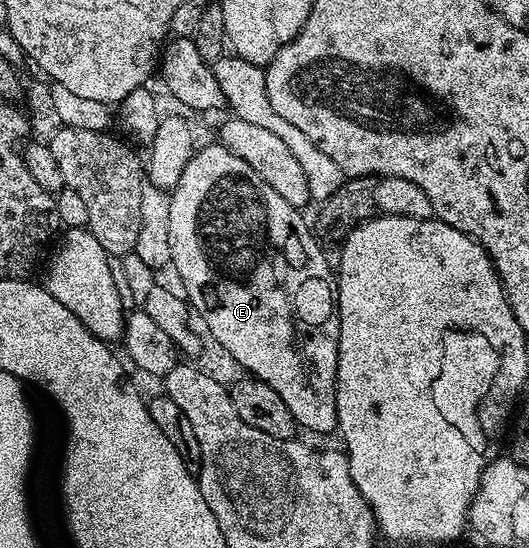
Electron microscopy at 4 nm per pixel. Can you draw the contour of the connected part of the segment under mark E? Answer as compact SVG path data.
M213 142L213 144L208 144L208 145L206 145L206 146L205 146L205 148L200 148L200 147L197 147L197 148L196 148L196 149L195 149L195 151L193 151L193 153L192 153L192 157L191 157L191 158L190 158L190 162L186 162L186 170L182 170L182 178L178 178L178 182L177 182L177 183L176 183L176 187L175 187L175 188L173 188L173 189L171 189L171 192L170 192L170 195L171 195L171 197L172 197L172 201L171 201L171 202L170 202L170 254L171 254L171 255L172 255L172 263L171 263L171 267L172 267L172 268L173 268L173 269L175 269L175 268L176 268L176 272L177 272L177 274L178 274L178 275L180 275L180 284L181 284L181 286L180 286L180 285L179 285L179 287L180 287L180 288L181 288L181 289L182 289L182 292L183 292L183 295L184 295L184 296L185 296L185 297L186 297L186 299L187 299L187 301L188 301L188 303L189 303L189 305L190 305L190 308L191 308L191 311L192 311L192 312L193 312L193 313L195 313L195 315L196 315L196 316L197 316L197 317L198 317L198 320L199 320L199 323L200 323L200 320L201 320L201 322L202 322L202 323L204 323L204 324L205 324L205 326L206 326L206 327L208 327L208 332L209 332L209 334L210 334L210 335L212 335L212 336L213 336L213 338L214 338L214 339L216 339L216 340L217 340L217 342L218 342L218 343L220 343L220 344L221 344L221 346L222 346L222 347L224 347L224 348L225 348L225 350L226 350L226 351L228 351L228 352L229 352L229 354L230 354L230 355L232 355L232 360L233 360L233 362L234 362L234 363L236 363L236 364L241 364L241 366L242 366L242 367L244 367L244 368L245 368L245 370L246 370L246 371L248 371L248 372L245 372L245 373L248 373L248 374L251 374L251 375L252 375L252 376L253 376L253 377L255 377L255 379L257 379L257 380L261 380L261 381L262 381L262 382L266 382L266 386L270 386L270 390L278 390L278 395L280 395L280 396L281 396L281 398L282 398L282 402L283 402L283 403L284 403L284 405L285 405L285 406L287 406L287 407L288 407L288 409L290 409L290 414L294 414L294 418L295 418L295 419L296 419L296 422L297 422L297 425L299 425L299 427L300 427L300 428L301 428L301 429L304 429L304 428L309 428L309 430L310 430L310 431L312 431L312 432L332 432L332 433L335 433L335 432L336 432L336 431L337 431L337 426L336 426L336 371L337 371L337 370L338 370L338 338L339 338L339 337L340 337L340 313L339 313L339 311L338 311L338 280L337 280L337 277L336 277L336 276L335 276L335 275L334 275L334 269L333 269L333 268L331 268L331 267L330 267L330 266L328 266L328 265L327 265L327 264L326 264L326 261L325 261L325 259L324 259L324 257L323 257L323 249L322 249L322 248L321 248L321 241L320 241L320 240L319 240L319 239L317 239L317 238L316 238L316 240L315 240L315 238L314 238L314 237L312 237L312 232L313 232L313 229L312 229L312 228L311 228L311 227L310 227L310 224L309 224L309 228L310 228L310 229L308 229L308 224L307 224L307 222L306 222L306 221L304 221L304 215L305 215L305 213L304 213L304 212L303 212L303 211L301 211L301 209L298 209L298 208L295 208L295 207L294 207L294 206L290 206L290 202L286 202L286 198L281 198L281 197L280 197L280 196L279 196L279 194L274 194L274 190L270 190L270 186L269 186L269 185L268 185L268 184L267 184L267 183L266 183L266 182L262 182L262 178L258 178L258 174L254 174L254 170L250 170L250 166L246 166L246 162L242 162L242 158L238 158L238 154L234 154L234 153L233 153L233 152L231 152L231 151L230 151L230 150L226 150L226 149L225 149L225 148L224 148L224 146L223 146L223 144L221 144L221 143L219 143L219 142Z

